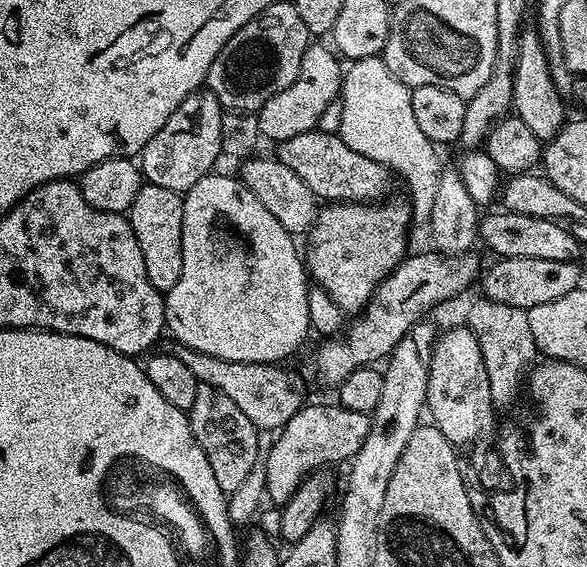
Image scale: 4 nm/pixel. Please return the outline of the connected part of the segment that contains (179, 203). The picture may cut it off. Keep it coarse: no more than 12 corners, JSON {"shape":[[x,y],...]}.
{"shape":[[144,183],[129,210],[145,275],[164,295],[183,274],[183,201]]}

